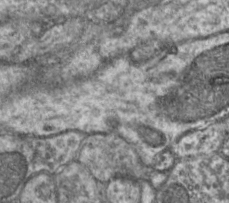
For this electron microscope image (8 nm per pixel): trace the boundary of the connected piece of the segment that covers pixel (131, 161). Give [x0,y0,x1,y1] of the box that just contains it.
[76,132,152,183]

